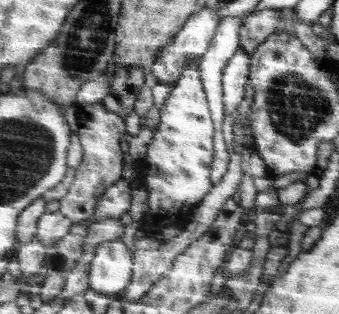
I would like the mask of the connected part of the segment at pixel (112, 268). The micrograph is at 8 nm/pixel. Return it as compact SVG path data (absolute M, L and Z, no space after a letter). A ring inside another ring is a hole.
M121 239L97 246L89 268L89 288L105 295L123 291L130 282L132 254Z

